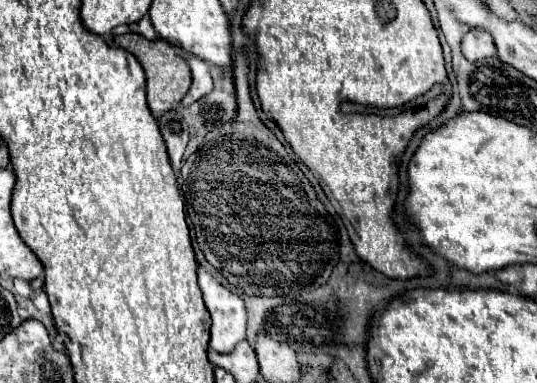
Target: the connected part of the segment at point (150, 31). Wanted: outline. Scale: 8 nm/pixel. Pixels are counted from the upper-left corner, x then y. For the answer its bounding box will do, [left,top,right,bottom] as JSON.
[130,17,158,39]

